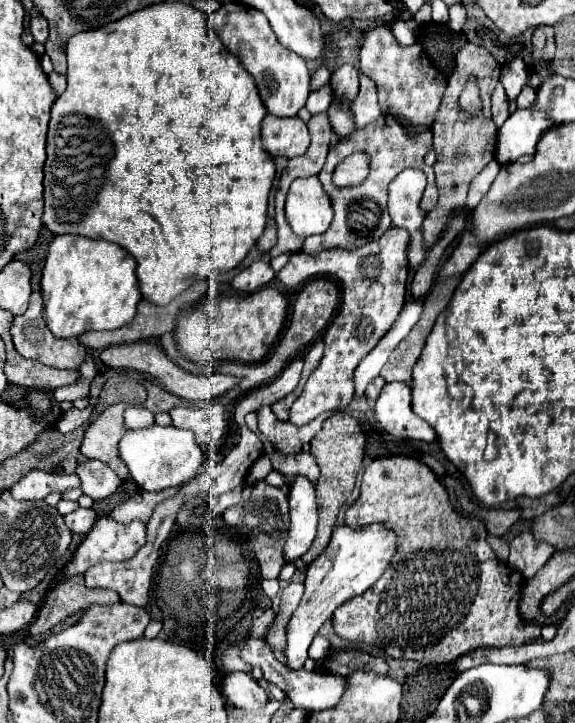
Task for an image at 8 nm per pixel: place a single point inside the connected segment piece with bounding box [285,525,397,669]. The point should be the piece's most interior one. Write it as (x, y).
(354, 559)

